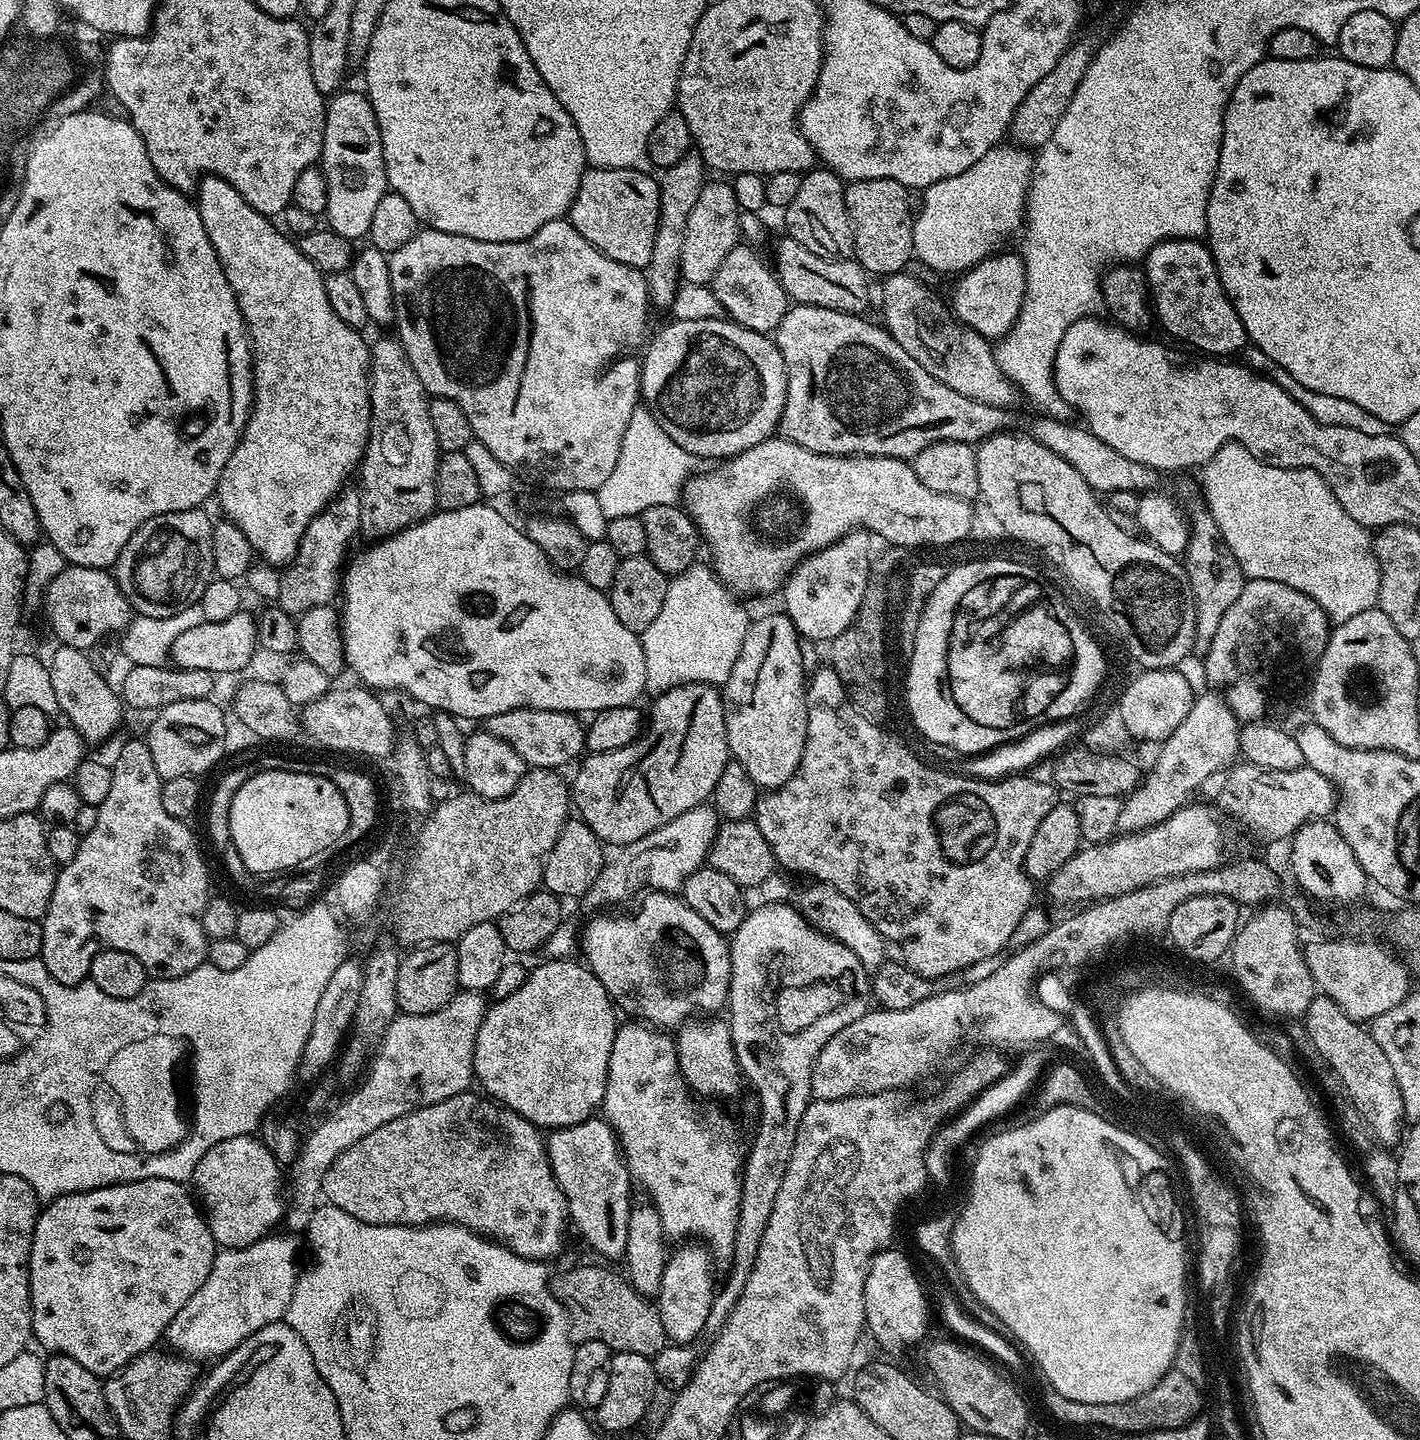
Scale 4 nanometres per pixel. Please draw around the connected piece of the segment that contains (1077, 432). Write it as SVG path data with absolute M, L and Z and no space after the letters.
M1040 414L1037 417L1030 428L1031 436L1038 442L1042 442L1042 446L1046 446L1046 450L1054 450L1054 454L1058 454L1058 458L1066 458L1066 462L1070 462L1070 466L1074 466L1074 470L1078 470L1078 474L1082 474L1082 478L1086 478L1086 482L1092 487L1093 492L1107 494L1114 490L1133 488L1136 492L1143 494L1157 487L1158 473L1156 469L1147 468L1138 462L1130 462L1130 458L1118 454L1118 450L1114 450L1114 446L1102 442L1102 438L1089 432L1087 427L1081 426L1079 423L1076 425L1072 424L1073 422L1057 420L1056 417L1047 414Z

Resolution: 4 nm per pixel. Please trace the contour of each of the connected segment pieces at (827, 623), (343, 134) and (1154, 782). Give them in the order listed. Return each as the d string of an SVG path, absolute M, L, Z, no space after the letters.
M854 536L844 540L842 544L826 546L813 556L806 557L785 580L782 608L805 641L829 642L854 622L867 567L864 542L863 537Z
M341 90L327 101L324 109L324 145L320 151L318 164L326 178L326 210L323 215L328 219L327 227L331 228L334 234L347 240L363 241L370 230L370 222L374 218L378 202L382 202L382 198L390 191L378 118L374 114L374 106L363 91Z
M1207 691L1193 699L1190 714L1186 714L1182 726L1178 726L1178 730L1174 730L1174 734L1159 745L1156 765L1149 772L1147 769L1139 786L1129 796L1123 797L1116 823L1121 833L1141 832L1143 828L1170 818L1170 814L1189 803L1191 796L1188 795L1199 784L1206 783L1215 772L1223 773L1237 759L1241 721L1237 720L1219 692Z

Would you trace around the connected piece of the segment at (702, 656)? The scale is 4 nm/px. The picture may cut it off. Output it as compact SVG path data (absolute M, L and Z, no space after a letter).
M690 567L669 579L666 602L662 602L658 618L654 618L642 634L647 687L653 689L653 693L659 694L680 684L722 686L730 678L734 662L738 662L750 615L711 567L700 567Z

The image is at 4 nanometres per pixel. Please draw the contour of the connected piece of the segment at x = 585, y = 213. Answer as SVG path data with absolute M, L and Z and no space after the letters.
M589 167L578 186L578 194L568 210L567 219L606 258L614 258L614 262L622 262L626 266L647 269L650 254L654 254L654 234L658 230L658 210L660 209L660 186L657 177L651 171L614 170L613 168Z

